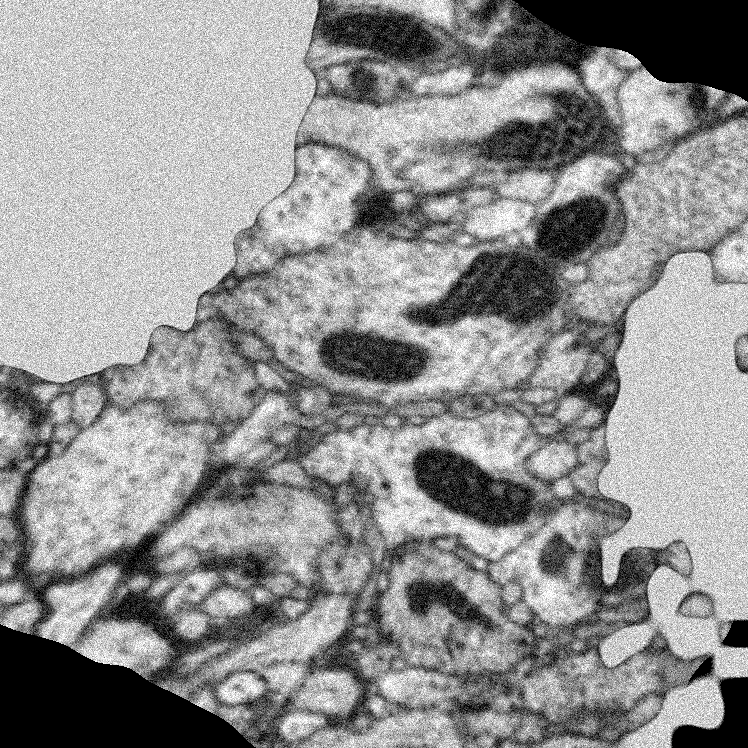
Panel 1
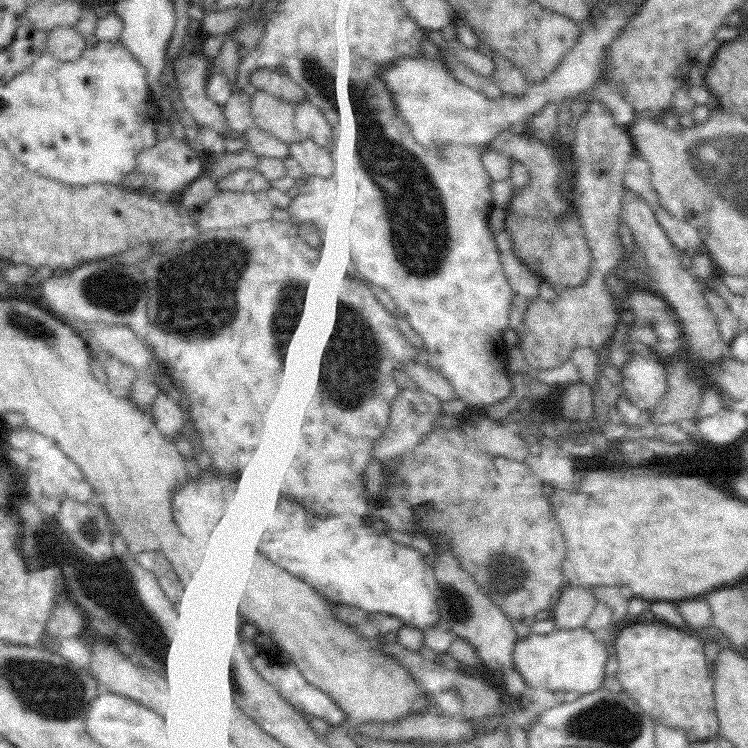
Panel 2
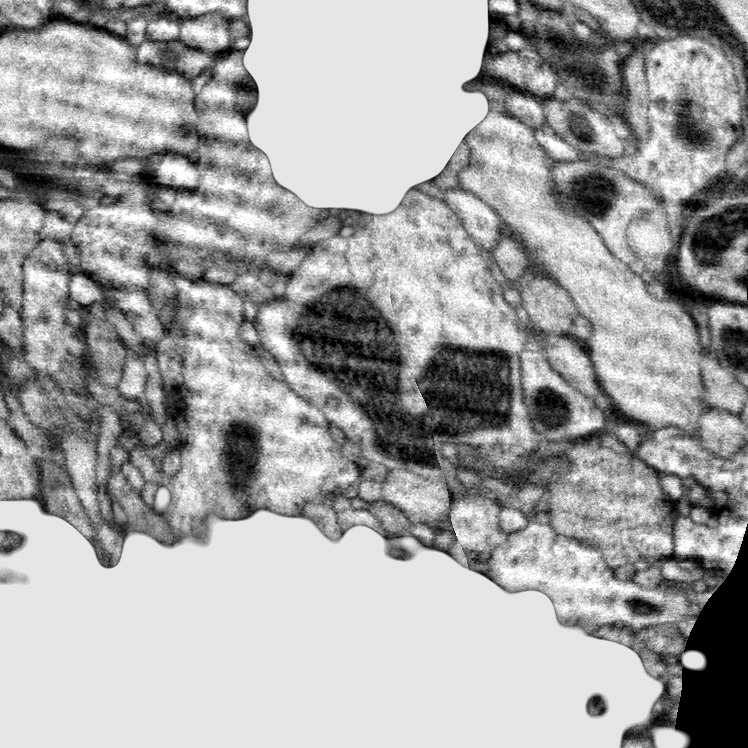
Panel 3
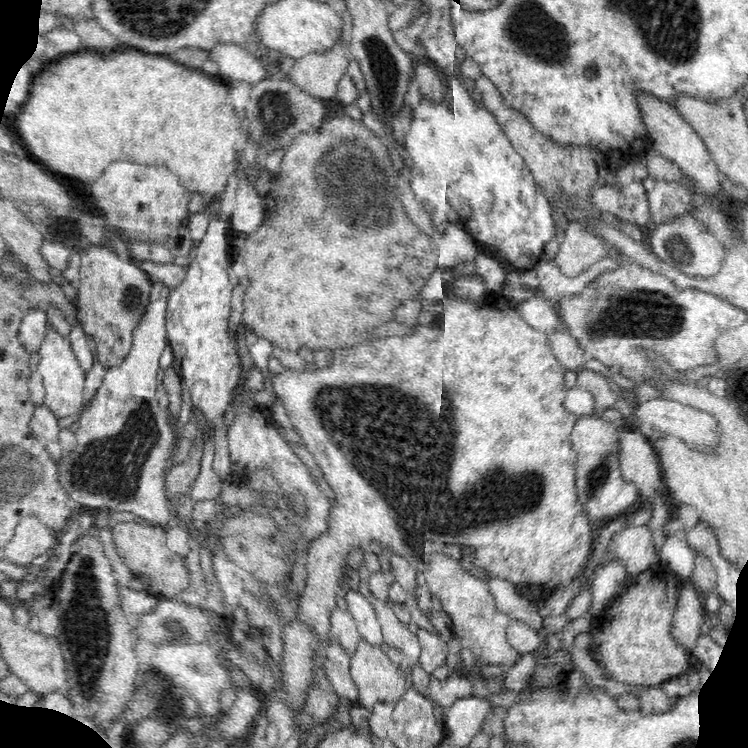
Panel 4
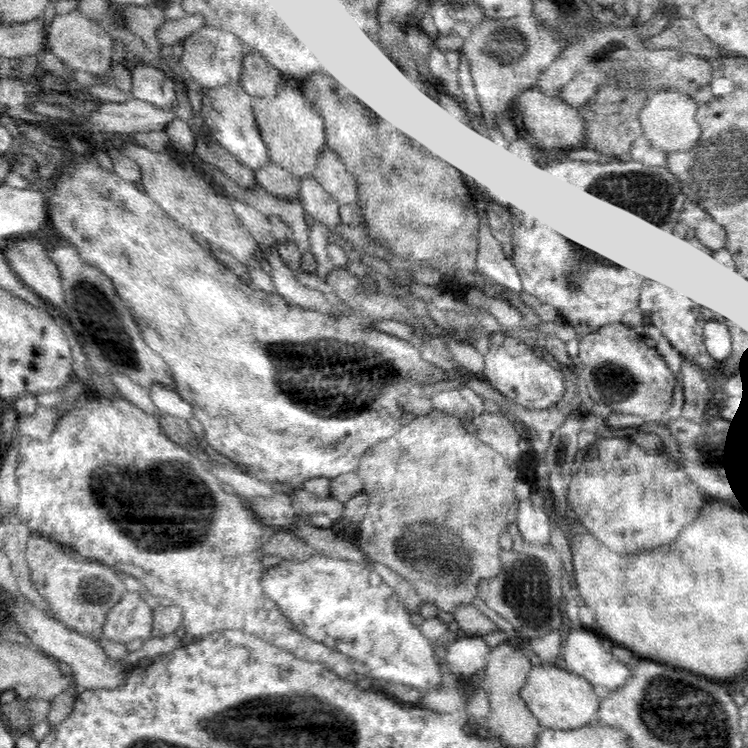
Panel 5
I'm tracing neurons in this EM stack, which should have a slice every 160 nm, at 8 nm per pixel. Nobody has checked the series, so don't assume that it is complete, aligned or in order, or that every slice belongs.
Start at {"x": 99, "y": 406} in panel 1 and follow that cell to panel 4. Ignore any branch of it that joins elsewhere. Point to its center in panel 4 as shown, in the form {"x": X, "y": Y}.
{"x": 318, "y": 74}

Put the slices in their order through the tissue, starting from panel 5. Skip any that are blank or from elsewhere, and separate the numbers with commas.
5, 4, 3, 2, 1

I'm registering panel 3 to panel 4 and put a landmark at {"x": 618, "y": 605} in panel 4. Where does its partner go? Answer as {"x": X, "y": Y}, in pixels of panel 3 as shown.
{"x": 595, "y": 505}

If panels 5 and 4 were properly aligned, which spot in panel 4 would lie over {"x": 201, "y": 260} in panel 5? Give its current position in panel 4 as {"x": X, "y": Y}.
{"x": 485, "y": 555}

